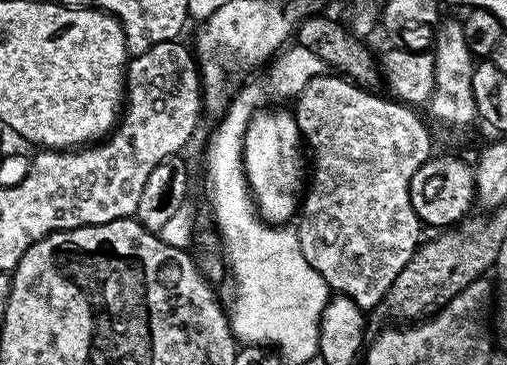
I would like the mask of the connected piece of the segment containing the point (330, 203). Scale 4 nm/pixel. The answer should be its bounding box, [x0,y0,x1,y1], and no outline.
[292,72,432,312]

